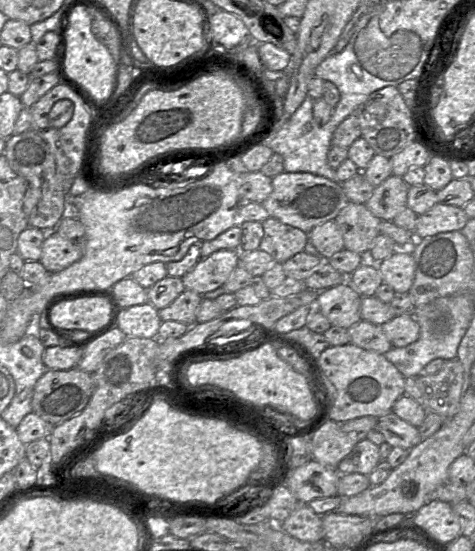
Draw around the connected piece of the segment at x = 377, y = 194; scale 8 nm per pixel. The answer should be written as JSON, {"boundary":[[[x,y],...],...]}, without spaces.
{"boundary":[[[391,175],[375,187],[365,205],[381,220],[393,221],[400,212],[407,208],[408,189],[409,185],[403,177]]]}

